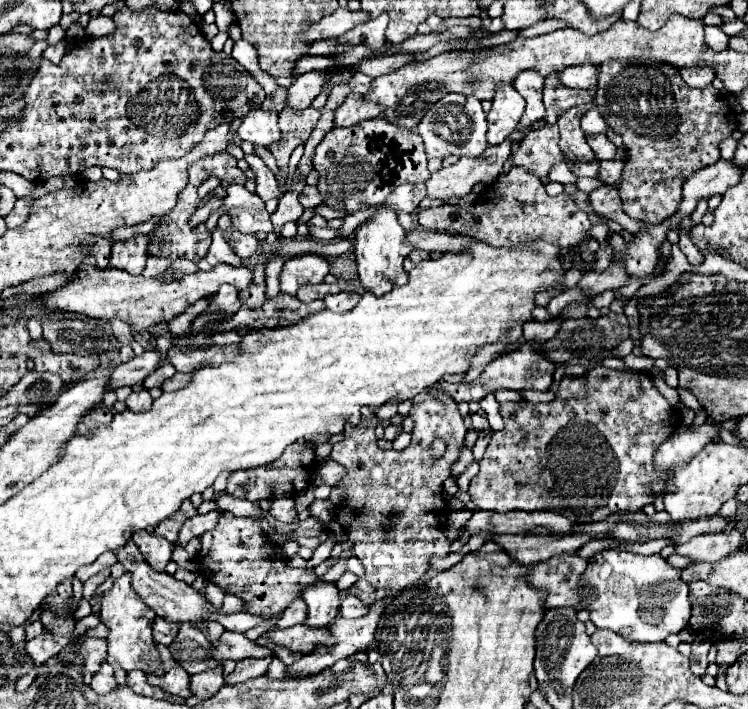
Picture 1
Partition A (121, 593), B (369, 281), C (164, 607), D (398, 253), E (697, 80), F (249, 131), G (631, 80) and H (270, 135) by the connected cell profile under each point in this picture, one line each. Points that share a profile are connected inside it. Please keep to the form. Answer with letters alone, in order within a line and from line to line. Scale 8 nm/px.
A
B D
C
E
F H
G

